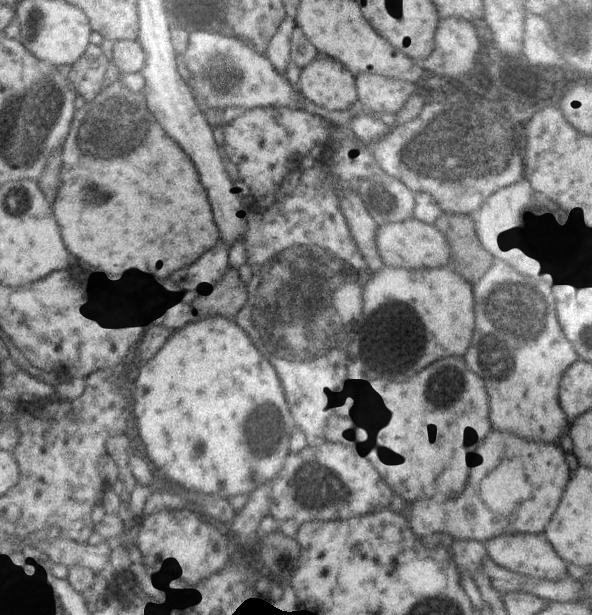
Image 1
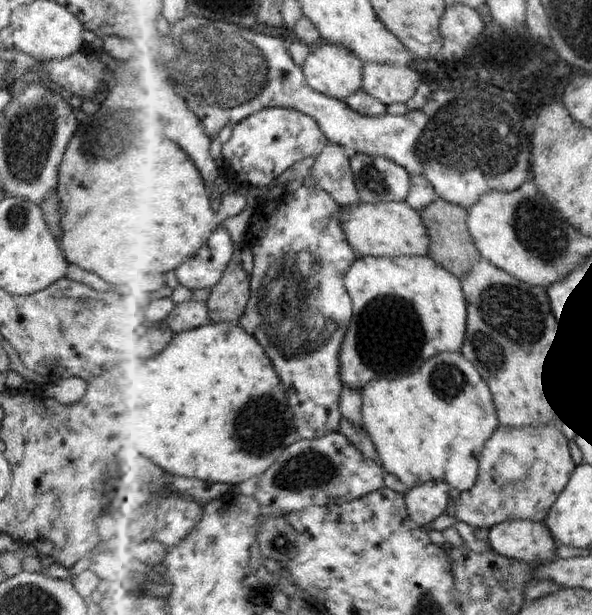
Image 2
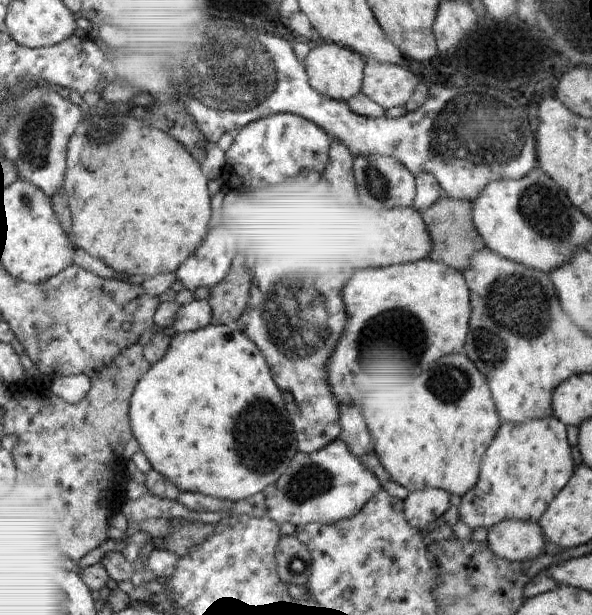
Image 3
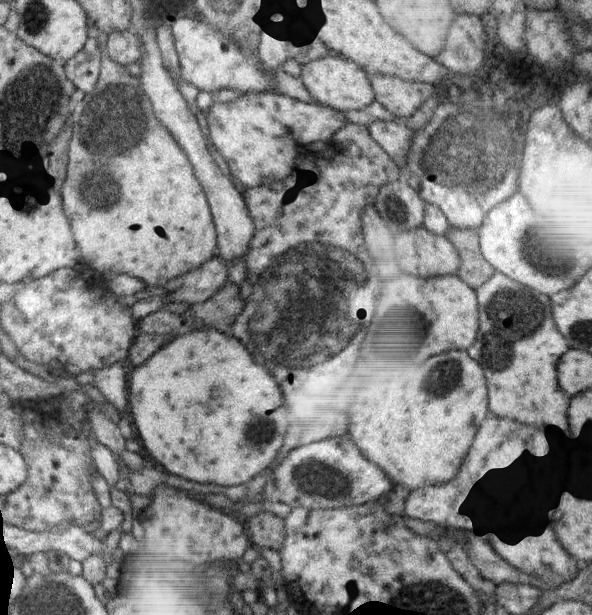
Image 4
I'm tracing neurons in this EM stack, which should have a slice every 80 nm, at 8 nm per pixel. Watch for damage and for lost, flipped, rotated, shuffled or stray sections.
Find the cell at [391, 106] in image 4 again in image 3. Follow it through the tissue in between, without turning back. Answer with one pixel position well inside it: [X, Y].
[390, 86]

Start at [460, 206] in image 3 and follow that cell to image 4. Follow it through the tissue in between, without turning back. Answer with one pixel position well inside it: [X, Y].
[474, 270]

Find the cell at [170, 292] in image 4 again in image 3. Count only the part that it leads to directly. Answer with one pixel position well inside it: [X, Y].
[211, 263]

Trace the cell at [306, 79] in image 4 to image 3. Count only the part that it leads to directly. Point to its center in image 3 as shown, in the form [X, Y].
[336, 72]

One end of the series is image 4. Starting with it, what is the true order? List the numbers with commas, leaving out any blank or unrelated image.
4, 1, 2, 3

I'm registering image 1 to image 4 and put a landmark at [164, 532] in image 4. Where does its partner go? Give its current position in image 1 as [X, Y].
[158, 545]

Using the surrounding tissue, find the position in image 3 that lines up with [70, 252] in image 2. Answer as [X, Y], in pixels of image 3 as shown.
[78, 238]

